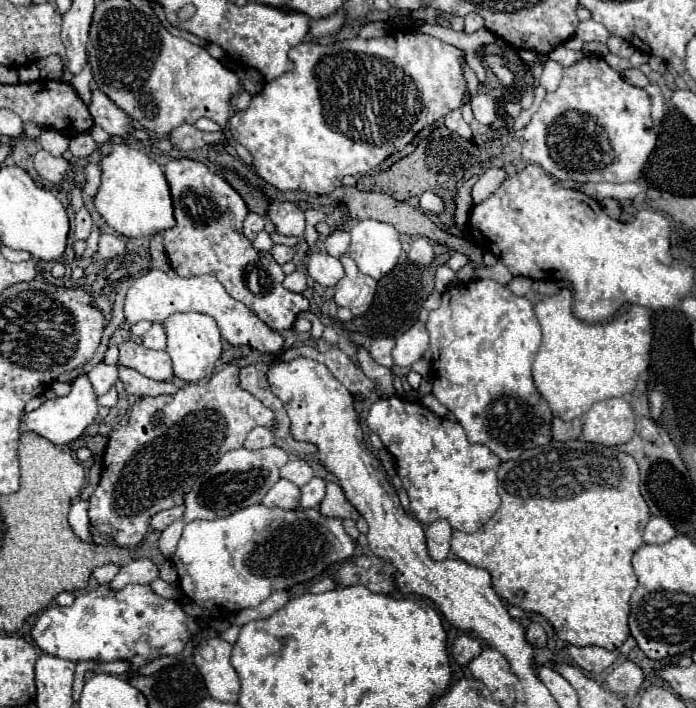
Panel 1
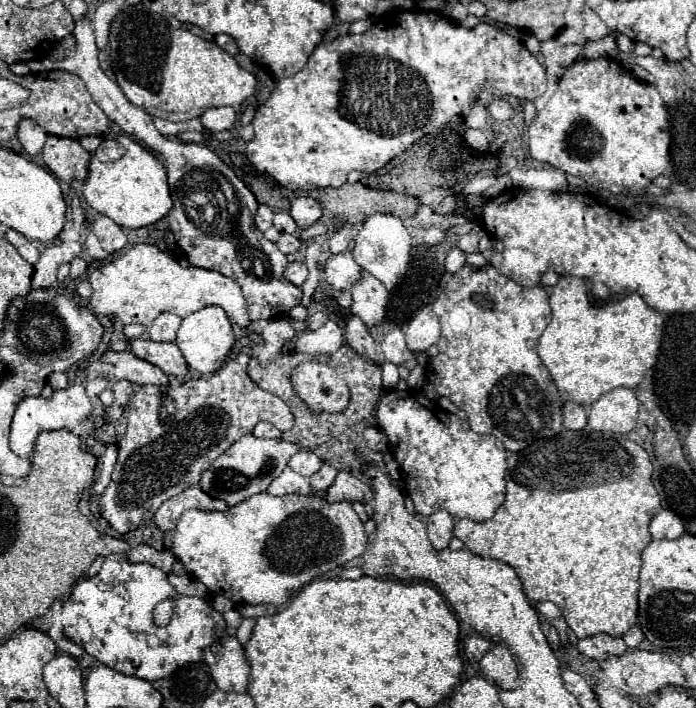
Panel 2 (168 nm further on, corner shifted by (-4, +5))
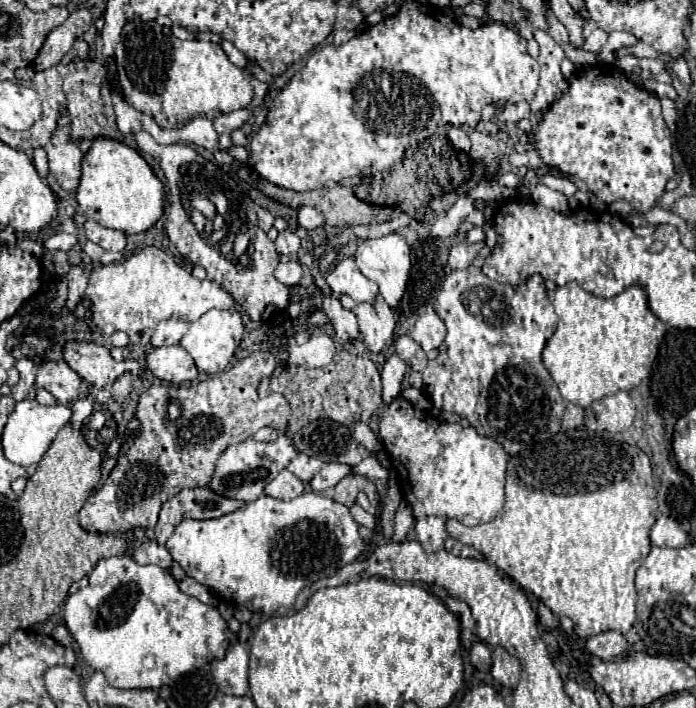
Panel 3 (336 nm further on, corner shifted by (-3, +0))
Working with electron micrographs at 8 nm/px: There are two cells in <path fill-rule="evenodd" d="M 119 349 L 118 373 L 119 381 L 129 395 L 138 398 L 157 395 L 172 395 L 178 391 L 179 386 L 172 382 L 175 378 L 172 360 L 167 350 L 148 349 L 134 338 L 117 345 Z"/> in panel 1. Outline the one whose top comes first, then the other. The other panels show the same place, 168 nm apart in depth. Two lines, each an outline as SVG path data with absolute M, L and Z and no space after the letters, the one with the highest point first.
M134 338L117 345L119 364L131 367L149 379L172 381L175 378L172 360L167 350L148 349Z
M118 365L119 381L124 384L124 388L129 395L138 398L157 395L172 395L178 391L179 386L170 381L156 381L146 378L135 369Z

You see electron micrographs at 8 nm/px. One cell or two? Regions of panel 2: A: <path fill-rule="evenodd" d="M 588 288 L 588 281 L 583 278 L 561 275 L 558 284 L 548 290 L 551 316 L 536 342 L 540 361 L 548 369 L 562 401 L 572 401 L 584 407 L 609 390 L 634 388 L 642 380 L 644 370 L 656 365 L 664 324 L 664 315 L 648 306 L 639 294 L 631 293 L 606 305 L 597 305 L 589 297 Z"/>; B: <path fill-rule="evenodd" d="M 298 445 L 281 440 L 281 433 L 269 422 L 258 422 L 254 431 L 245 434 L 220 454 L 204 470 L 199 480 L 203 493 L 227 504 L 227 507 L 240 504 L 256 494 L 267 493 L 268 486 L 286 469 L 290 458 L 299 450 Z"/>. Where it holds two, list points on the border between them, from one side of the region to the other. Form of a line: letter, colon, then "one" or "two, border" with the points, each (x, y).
A: one
B: two, border (250, 433), (256, 437), (280, 439)

